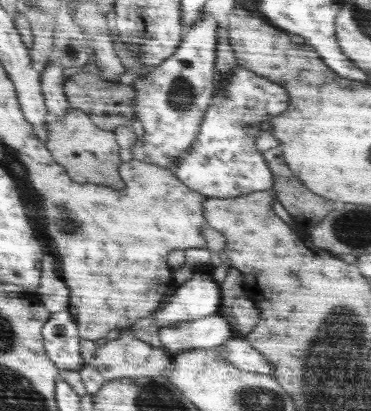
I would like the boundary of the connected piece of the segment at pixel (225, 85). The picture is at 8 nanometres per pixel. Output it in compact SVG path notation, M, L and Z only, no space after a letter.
M238 65L231 76L218 79L218 93L205 113L198 131L198 142L187 157L178 163L175 176L193 191L211 198L237 198L274 187L274 174L263 160L263 153L255 149L256 139L262 131L261 121L283 113L289 107L287 91L271 83L266 77L251 73L251 69Z

